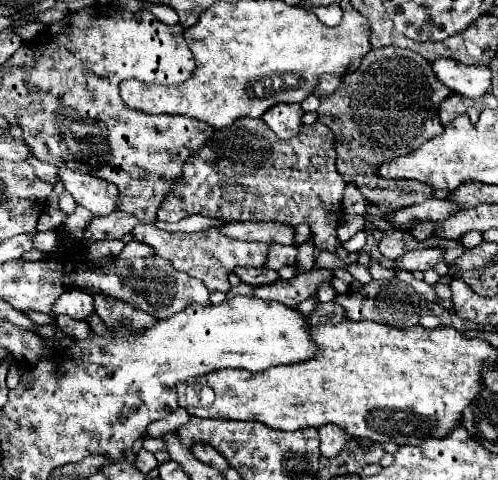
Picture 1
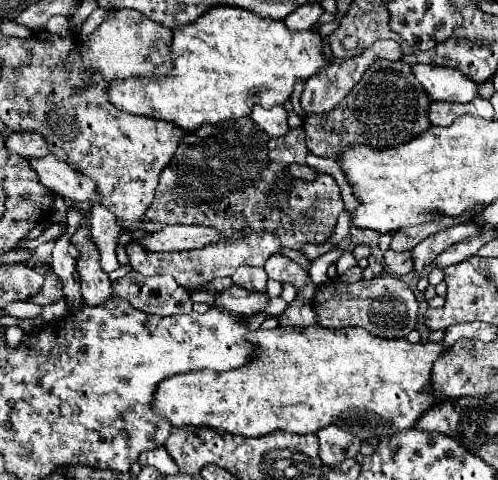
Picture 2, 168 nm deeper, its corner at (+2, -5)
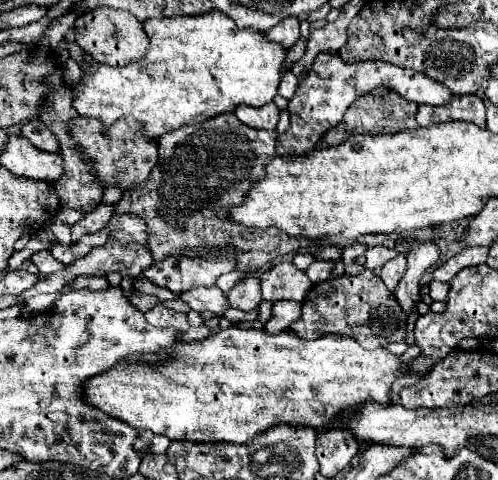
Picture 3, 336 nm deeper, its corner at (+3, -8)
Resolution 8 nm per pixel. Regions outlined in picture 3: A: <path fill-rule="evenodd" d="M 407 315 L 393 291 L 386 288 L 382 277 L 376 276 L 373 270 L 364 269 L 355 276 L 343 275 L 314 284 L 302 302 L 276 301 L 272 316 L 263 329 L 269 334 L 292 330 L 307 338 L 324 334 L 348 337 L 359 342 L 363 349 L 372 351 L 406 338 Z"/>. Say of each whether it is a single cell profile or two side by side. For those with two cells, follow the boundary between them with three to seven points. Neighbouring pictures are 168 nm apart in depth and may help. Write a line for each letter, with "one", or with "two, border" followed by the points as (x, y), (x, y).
A: two, border (302, 302), (300, 315), (289, 326), (289, 329)

